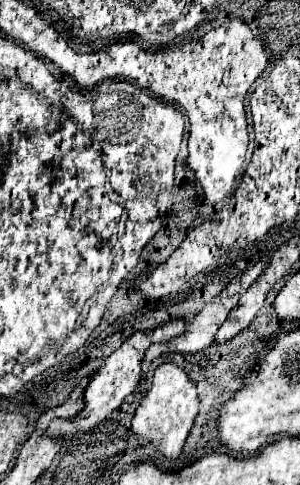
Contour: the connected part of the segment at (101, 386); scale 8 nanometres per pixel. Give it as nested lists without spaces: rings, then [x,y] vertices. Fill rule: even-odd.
[[[134,333],[128,341],[122,343],[120,349],[116,349],[106,361],[104,365],[90,377],[86,389],[84,389],[84,409],[74,417],[74,419],[54,419],[48,429],[46,429],[46,437],[60,437],[64,441],[74,439],[78,433],[90,431],[94,429],[98,423],[102,423],[108,415],[112,415],[116,409],[120,409],[124,397],[128,397],[136,383],[138,383],[138,375],[140,375],[140,361],[146,353],[146,349],[152,345],[150,341],[150,333]]]

